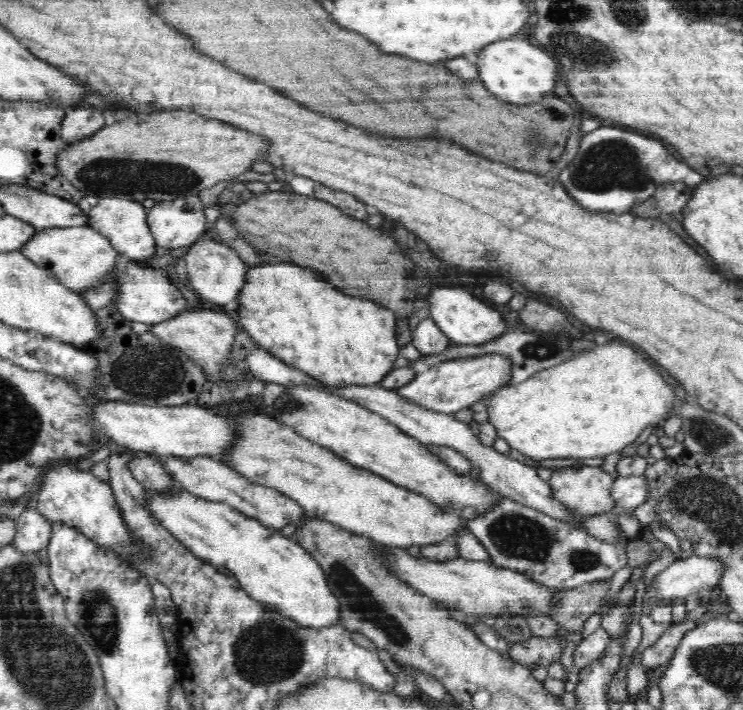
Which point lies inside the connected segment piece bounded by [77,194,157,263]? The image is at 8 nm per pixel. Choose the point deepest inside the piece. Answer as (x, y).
(125, 222)

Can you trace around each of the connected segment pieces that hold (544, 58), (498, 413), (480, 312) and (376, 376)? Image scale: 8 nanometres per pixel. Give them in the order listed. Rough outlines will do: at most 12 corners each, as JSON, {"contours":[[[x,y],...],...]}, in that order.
{"contours":[[[520,38],[498,40],[472,59],[498,99],[538,102],[560,67]],[[608,342],[495,392],[518,452],[593,459],[657,428],[672,386]],[[462,288],[428,296],[430,318],[458,345],[490,343],[502,316]],[[250,267],[255,345],[334,388],[393,370],[398,318],[314,270]]]}

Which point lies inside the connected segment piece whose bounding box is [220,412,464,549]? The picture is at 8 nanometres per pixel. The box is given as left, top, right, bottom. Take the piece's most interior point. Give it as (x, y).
(322, 483)

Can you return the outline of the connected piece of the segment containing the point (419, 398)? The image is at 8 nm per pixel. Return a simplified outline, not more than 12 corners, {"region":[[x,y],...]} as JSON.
{"region":[[512,357],[440,361],[395,391],[453,414],[512,380]]}

